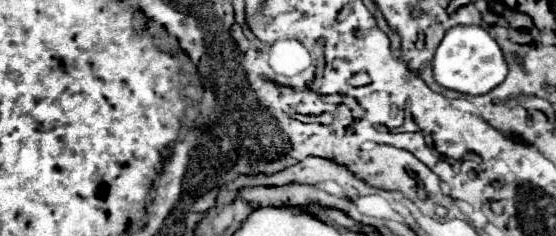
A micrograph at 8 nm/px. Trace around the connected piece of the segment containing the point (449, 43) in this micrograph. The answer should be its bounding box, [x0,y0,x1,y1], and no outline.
[431,26,507,94]

